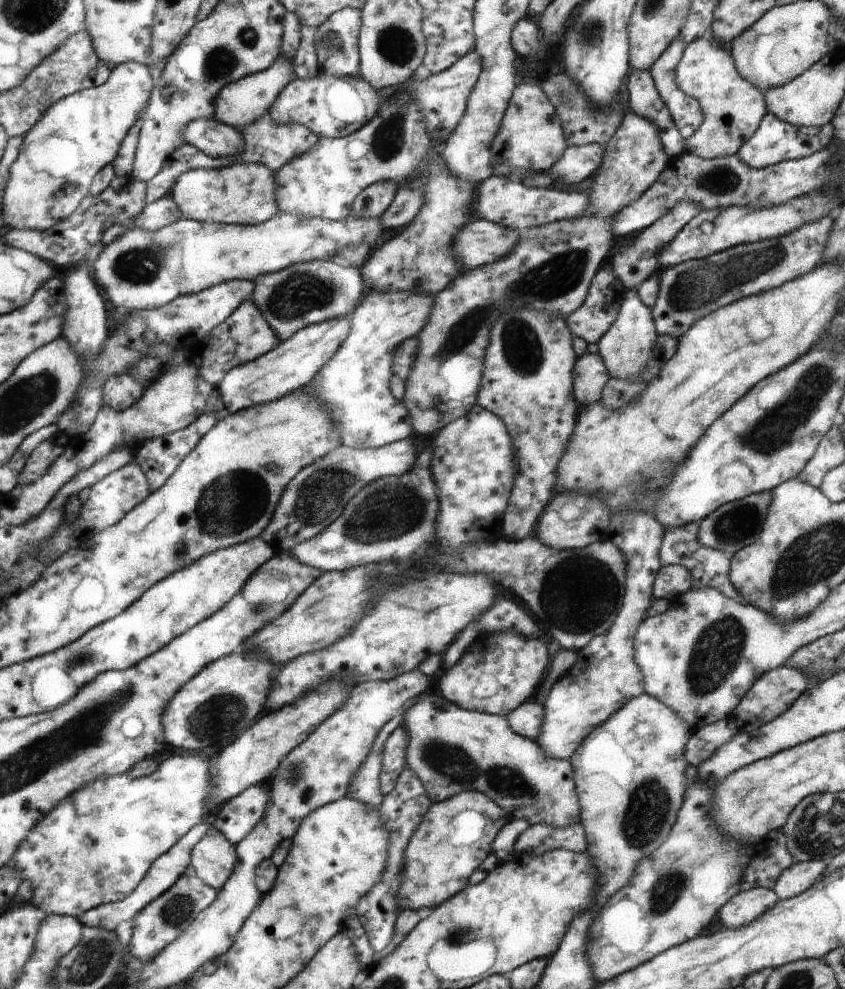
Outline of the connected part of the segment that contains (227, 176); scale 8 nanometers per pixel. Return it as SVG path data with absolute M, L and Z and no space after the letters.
M264 164L190 170L179 180L172 197L181 205L184 217L206 223L255 225L265 223L279 213L277 172Z

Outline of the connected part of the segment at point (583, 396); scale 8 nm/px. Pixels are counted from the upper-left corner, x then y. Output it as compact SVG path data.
M586 352L578 356L577 364L573 368L573 387L576 389L578 404L586 407L599 402L609 377L599 353Z

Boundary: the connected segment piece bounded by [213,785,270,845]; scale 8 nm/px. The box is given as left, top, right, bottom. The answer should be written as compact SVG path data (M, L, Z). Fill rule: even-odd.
M266 785L247 788L218 809L213 819L214 829L222 830L235 845L239 845L265 815L269 800Z

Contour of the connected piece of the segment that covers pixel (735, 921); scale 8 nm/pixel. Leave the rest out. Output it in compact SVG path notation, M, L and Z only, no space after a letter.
M751 888L740 891L721 910L720 920L726 928L742 928L764 916L778 902L773 889Z

